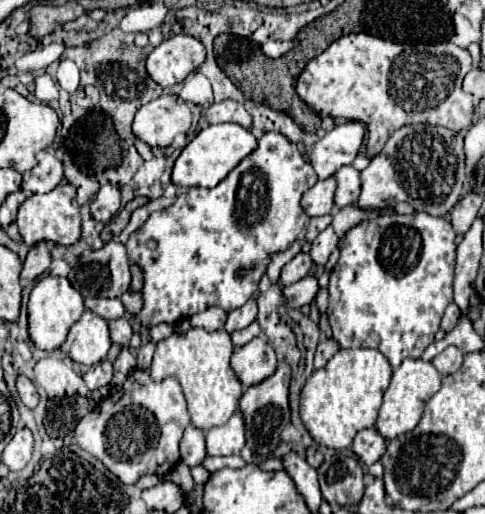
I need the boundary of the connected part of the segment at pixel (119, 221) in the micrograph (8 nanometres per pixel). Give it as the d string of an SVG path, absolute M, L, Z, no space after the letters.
M137 196L137 198L133 198L131 202L127 202L125 204L125 208L109 222L109 228L111 228L111 232L117 236L123 228L125 228L125 224L127 224L127 220L129 220L129 216L131 216L131 212L137 208L137 206L141 206L145 202L145 198L143 196Z

